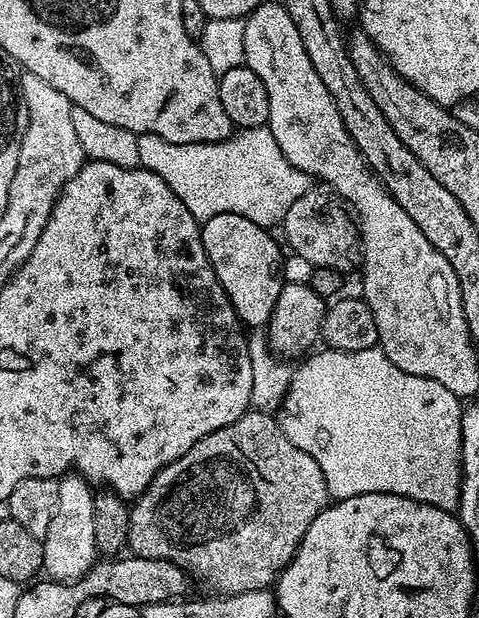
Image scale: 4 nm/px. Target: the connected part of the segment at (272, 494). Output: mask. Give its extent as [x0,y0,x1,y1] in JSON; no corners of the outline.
[126,409,330,595]

